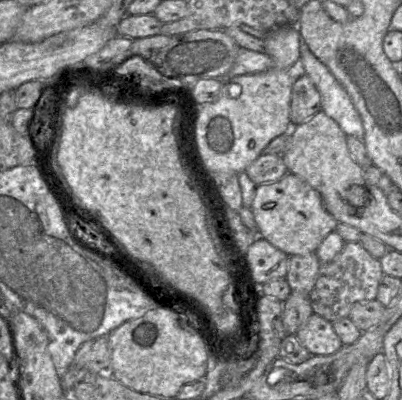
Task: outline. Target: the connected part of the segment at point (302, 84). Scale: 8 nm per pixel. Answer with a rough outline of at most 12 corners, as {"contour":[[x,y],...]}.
{"contour":[[297,76],[290,100],[292,124],[321,110],[312,79]]}

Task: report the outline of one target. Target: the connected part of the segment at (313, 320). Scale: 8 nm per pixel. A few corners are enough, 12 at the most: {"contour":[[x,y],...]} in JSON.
{"contour":[[315,313],[296,337],[311,355],[343,347],[333,324]]}

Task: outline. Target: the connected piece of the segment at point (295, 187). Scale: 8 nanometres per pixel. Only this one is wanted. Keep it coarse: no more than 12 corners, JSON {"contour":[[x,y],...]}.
{"contour":[[290,172],[257,185],[261,237],[289,256],[316,253],[338,223]]}

